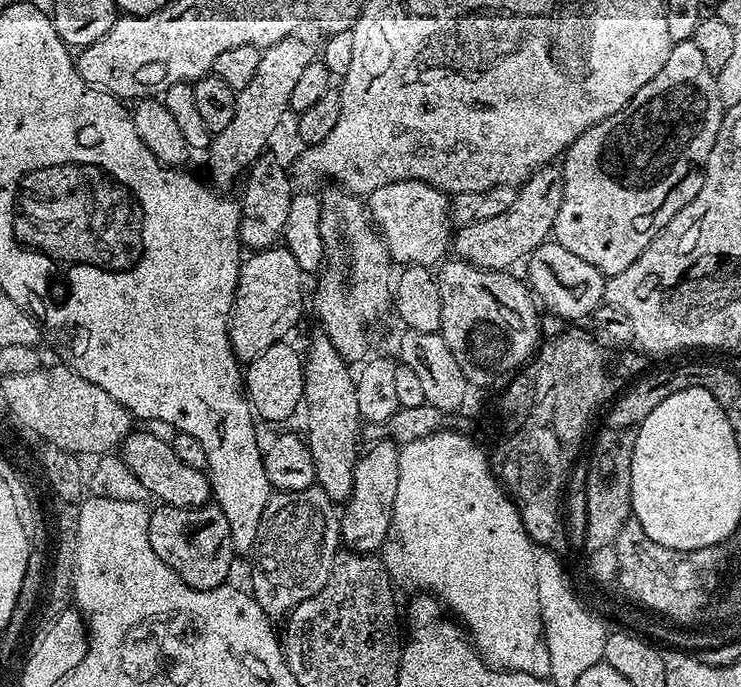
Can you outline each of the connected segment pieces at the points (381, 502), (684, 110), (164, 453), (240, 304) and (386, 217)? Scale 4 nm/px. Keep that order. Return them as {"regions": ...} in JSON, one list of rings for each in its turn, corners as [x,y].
{"regions":[[[[383,439],[357,459],[352,493],[340,512],[340,539],[350,552],[379,553],[390,536],[394,494],[398,494],[400,448],[391,439]]],[[[695,39],[673,44],[666,66],[634,94],[632,101],[618,114],[590,126],[564,153],[562,206],[558,206],[558,218],[554,218],[552,227],[555,243],[566,246],[570,254],[578,254],[582,262],[590,262],[605,278],[622,274],[650,246],[666,222],[702,190],[704,167],[710,150],[714,150],[725,107],[718,94],[716,73],[706,66]]],[[[129,432],[122,445],[122,459],[145,488],[149,497],[157,496],[160,504],[179,508],[201,508],[213,499],[211,479],[201,469],[186,466],[178,454],[174,454],[167,439],[155,436],[152,432]]],[[[283,246],[265,248],[262,252],[252,252],[251,255],[241,263],[238,274],[238,286],[236,287],[236,301],[232,303],[232,319],[228,329],[228,336],[232,340],[232,352],[236,359],[247,362],[258,358],[262,350],[270,350],[270,346],[281,343],[284,336],[300,320],[304,308],[306,312],[306,296],[304,300],[304,280],[306,273],[298,266],[294,254]]],[[[421,180],[394,182],[370,193],[366,204],[376,231],[397,265],[436,266],[449,255],[454,235],[450,200],[434,186],[423,184]]]]}

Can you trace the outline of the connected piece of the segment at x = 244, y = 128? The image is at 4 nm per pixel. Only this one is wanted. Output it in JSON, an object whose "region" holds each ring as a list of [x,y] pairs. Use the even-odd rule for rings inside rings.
{"region":[[[300,36],[282,38],[282,42],[274,42],[261,51],[254,78],[250,78],[250,83],[236,93],[233,120],[226,125],[226,130],[213,135],[212,144],[206,150],[208,172],[213,180],[211,183],[217,189],[228,190],[224,188],[230,187],[236,179],[237,183],[255,160],[265,155],[269,147],[268,139],[279,130],[284,115],[289,115],[288,103],[294,86],[297,85],[302,70],[306,70],[306,66],[310,66],[313,59],[311,46]]]}

